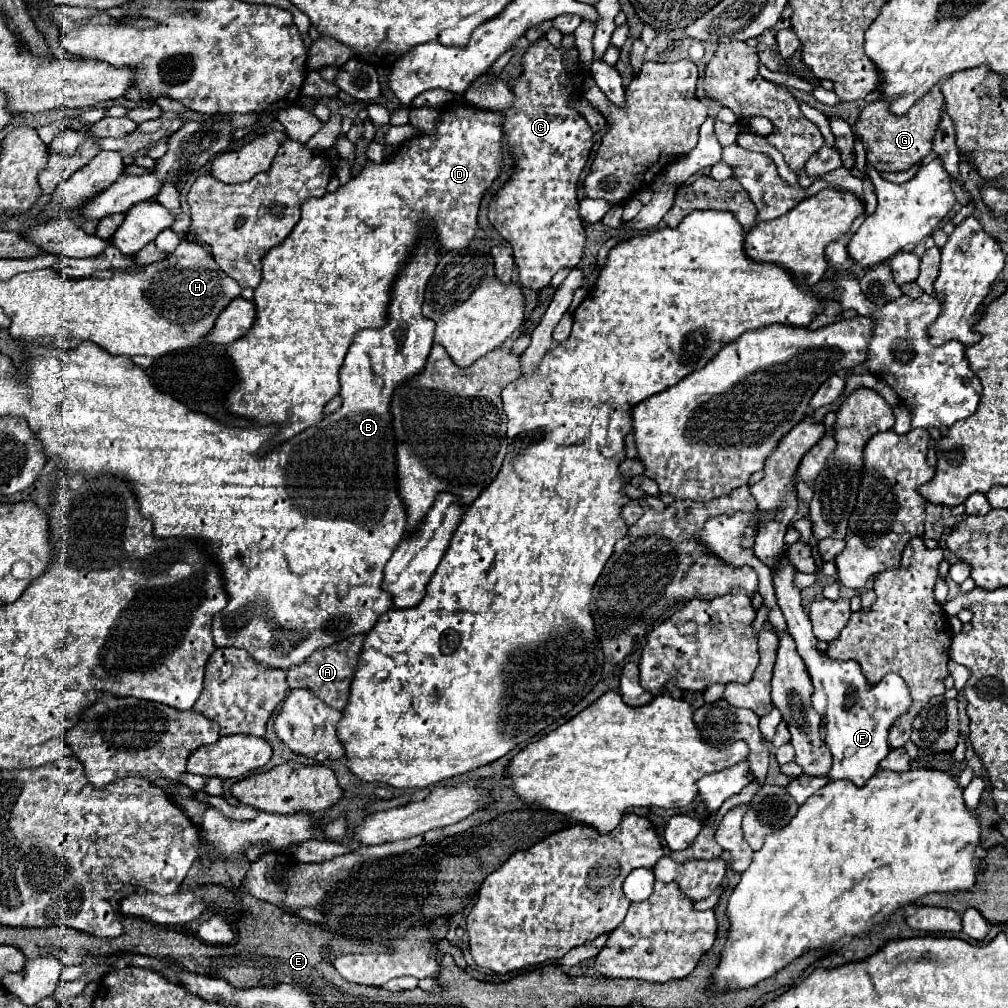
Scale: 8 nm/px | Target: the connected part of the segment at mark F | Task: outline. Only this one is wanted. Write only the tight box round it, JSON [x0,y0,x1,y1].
[771,551,911,805]

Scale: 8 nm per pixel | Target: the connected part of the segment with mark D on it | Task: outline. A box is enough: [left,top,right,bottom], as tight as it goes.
[225,103,501,445]

